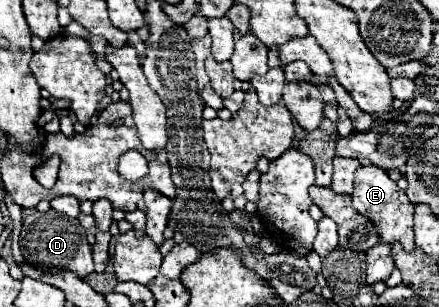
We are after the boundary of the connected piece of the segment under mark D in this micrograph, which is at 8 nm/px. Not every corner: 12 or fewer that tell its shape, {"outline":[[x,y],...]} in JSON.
{"outline":[[33,212],[23,220],[21,254],[35,270],[93,272],[77,218]]}

